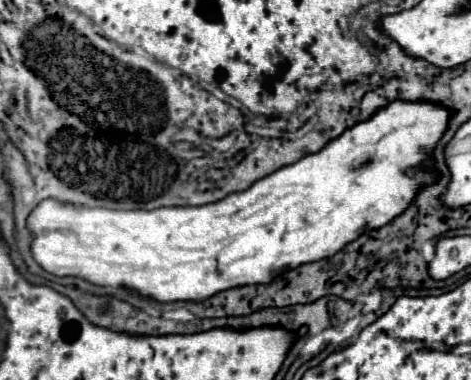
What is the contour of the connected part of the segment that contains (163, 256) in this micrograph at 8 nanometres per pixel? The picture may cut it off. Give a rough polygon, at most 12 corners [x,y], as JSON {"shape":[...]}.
{"shape":[[395,101],[201,207],[43,199],[51,275],[201,303],[333,257],[435,181]]}

